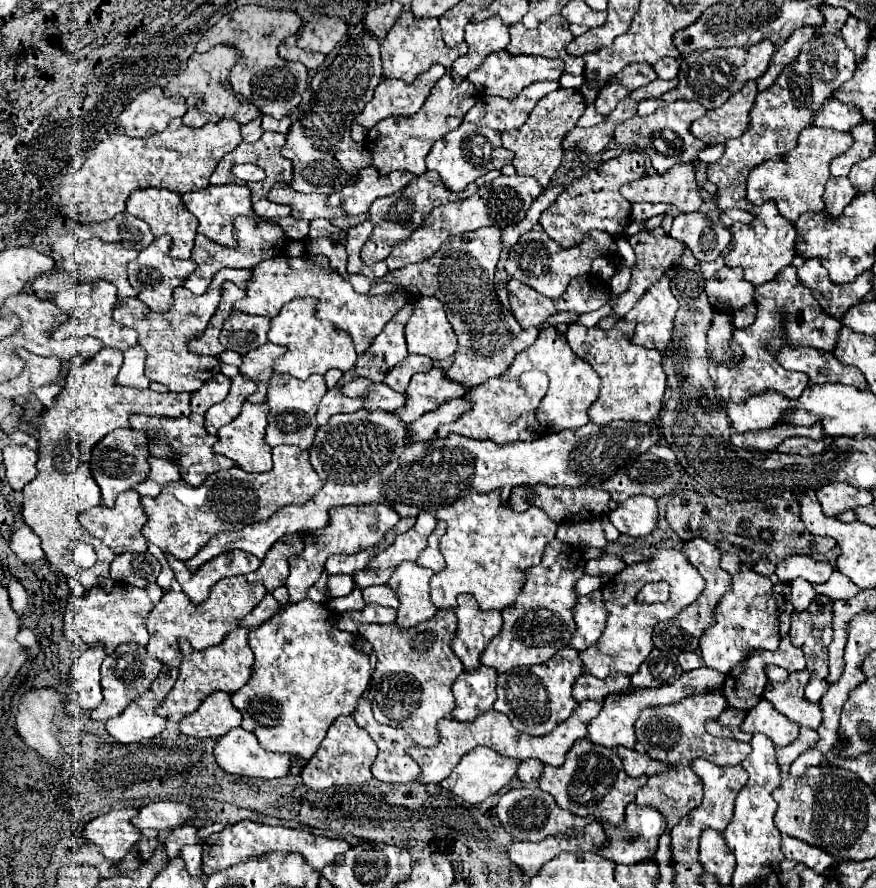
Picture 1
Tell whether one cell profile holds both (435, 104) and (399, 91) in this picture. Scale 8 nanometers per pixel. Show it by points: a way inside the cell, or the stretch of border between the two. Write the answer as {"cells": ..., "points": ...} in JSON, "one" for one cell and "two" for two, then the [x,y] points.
{"cells":"two","points":[[391,118],[395,116],[410,117],[410,115],[415,115],[420,111],[424,106],[424,101],[430,95],[432,87],[441,77]]}

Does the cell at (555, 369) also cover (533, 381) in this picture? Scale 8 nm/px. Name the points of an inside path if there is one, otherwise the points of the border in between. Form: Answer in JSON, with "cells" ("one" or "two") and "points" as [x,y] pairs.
{"cells":"two","points":[[501,376],[505,381],[512,381],[512,379],[517,379],[530,370],[538,370],[548,376],[548,392],[535,412],[538,421]]}

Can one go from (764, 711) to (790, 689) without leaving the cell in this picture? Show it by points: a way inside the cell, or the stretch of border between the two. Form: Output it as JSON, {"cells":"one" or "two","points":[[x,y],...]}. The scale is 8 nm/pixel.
{"cells":"two","points":[[763,698],[770,701],[790,721],[801,726]]}

